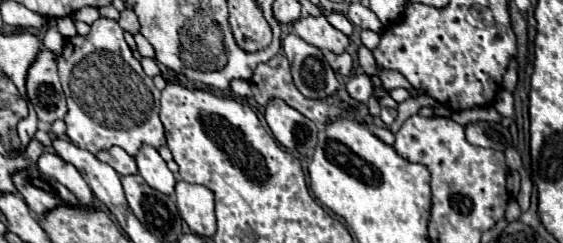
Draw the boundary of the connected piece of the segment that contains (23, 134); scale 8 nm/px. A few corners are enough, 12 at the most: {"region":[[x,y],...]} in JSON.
{"region":[[27,103],[29,114],[17,124],[26,148],[37,131],[38,118],[33,105]]}

